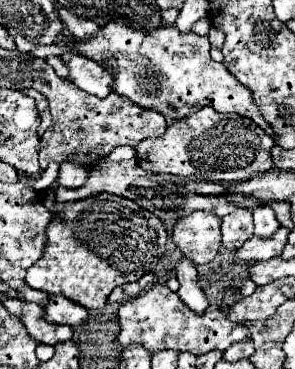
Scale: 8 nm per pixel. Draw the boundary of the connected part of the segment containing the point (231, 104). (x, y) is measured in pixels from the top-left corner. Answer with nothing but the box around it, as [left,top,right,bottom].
[76,23,274,135]

